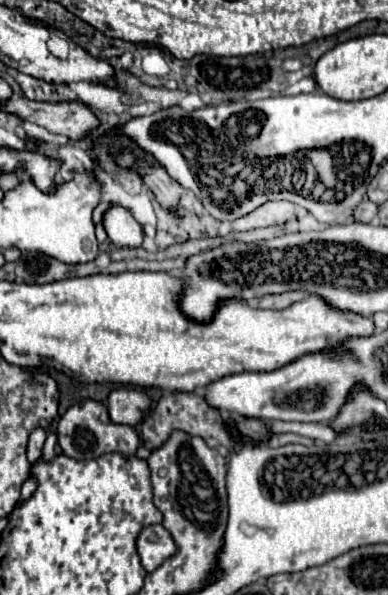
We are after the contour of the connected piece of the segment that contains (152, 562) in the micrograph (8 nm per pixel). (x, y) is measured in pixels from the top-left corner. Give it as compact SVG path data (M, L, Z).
M153 524L139 534L137 550L139 550L139 556L141 556L145 570L153 572L169 556L175 554L175 542L173 542L171 534L161 524Z

